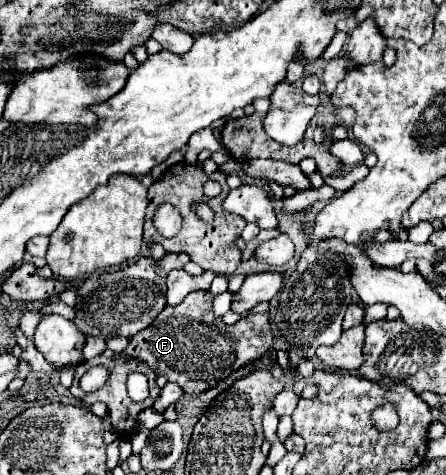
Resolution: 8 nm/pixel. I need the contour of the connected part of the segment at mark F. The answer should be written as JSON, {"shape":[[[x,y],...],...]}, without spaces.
{"shape":[[[192,291],[180,305],[176,305],[176,307],[168,305],[156,317],[156,323],[152,323],[148,329],[144,329],[144,333],[138,333],[136,337],[130,339],[130,345],[122,355],[130,357],[130,359],[140,357],[140,361],[148,363],[156,371],[156,375],[164,375],[168,381],[178,383],[186,393],[196,393],[196,395],[216,387],[222,379],[226,379],[234,371],[242,369],[244,365],[260,361],[268,353],[268,349],[274,345],[270,315],[268,313],[250,315],[250,317],[240,319],[236,325],[226,325],[222,317],[214,315],[212,301],[214,301],[214,297],[210,295],[210,291]]]}

